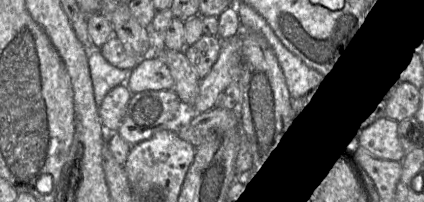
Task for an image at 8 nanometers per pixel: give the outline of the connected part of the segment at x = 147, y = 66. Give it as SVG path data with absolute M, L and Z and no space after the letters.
M149 54L130 71L128 89L132 94L145 90L173 90L174 79L157 55Z

